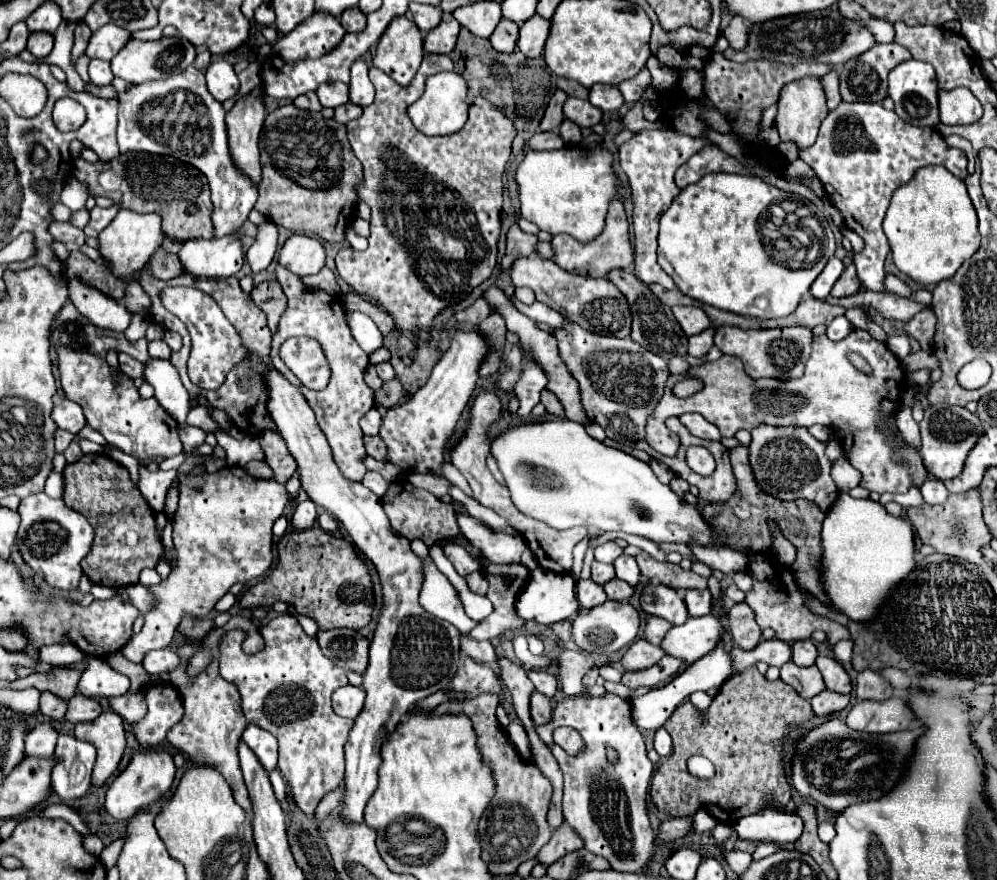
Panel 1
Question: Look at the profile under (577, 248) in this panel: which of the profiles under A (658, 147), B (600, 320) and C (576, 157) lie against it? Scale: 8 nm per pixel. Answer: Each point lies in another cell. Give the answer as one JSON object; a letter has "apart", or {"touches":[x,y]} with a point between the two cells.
{"A":{"touches":[633,256]},"B":{"touches":[576,272]},"C":{"touches":[599,233]}}

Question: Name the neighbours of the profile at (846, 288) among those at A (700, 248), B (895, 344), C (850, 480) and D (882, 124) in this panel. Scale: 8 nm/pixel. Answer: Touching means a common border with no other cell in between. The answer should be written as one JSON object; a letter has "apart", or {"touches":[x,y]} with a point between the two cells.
{"A":{"touches":[835,281]},"B":"apart","C":"apart","D":{"touches":[856,272]}}

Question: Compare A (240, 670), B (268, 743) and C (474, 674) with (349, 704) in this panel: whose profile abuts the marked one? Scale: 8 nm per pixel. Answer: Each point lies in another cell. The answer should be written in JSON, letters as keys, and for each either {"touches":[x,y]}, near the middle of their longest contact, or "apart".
{"A":{"touches":[331,704]},"B":"apart","C":"apart"}

